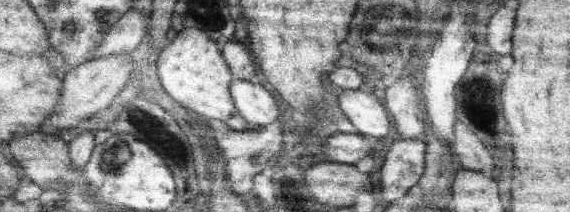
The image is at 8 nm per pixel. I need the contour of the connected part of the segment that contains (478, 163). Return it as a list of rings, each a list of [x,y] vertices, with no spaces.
[[[455,123],[455,141],[453,141],[453,155],[459,159],[459,167],[463,171],[481,173],[483,169],[493,169],[495,161],[483,147],[481,139],[467,129],[467,125]]]

